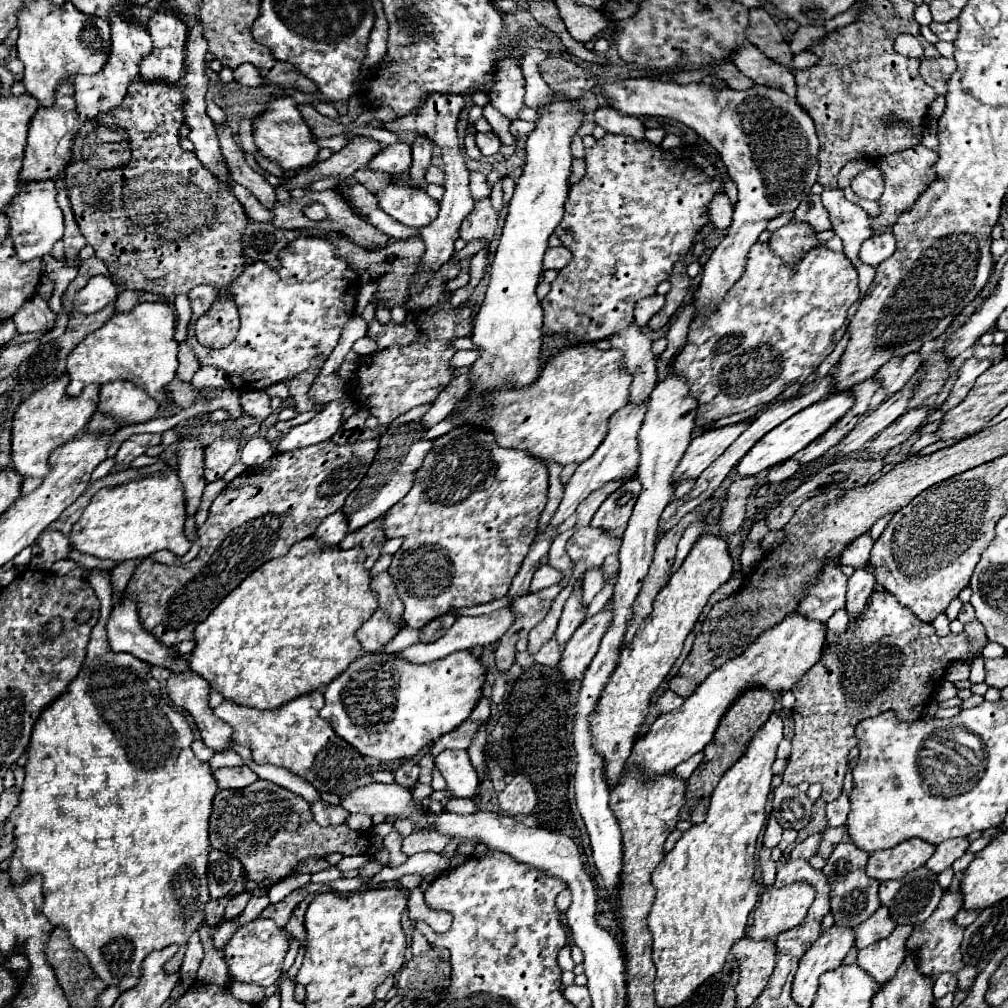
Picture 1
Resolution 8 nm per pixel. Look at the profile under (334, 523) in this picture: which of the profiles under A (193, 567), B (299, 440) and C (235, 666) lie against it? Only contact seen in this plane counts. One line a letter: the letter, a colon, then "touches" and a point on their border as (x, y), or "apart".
A: touches (323, 519)
B: apart
C: touches (324, 542)

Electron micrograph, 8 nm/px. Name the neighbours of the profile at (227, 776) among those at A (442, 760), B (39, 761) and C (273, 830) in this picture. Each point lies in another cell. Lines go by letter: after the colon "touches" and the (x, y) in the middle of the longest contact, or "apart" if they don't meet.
A: apart
B: touches (215, 779)
C: touches (239, 788)

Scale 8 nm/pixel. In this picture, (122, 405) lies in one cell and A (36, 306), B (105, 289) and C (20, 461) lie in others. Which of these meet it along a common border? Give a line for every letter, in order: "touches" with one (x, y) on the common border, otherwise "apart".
A: apart
B: apart
C: touches (98, 397)

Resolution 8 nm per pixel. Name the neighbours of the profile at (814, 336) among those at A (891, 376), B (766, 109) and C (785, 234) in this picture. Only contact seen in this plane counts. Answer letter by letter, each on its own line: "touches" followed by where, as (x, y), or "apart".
A: apart
B: touches (732, 286)
C: touches (782, 258)

